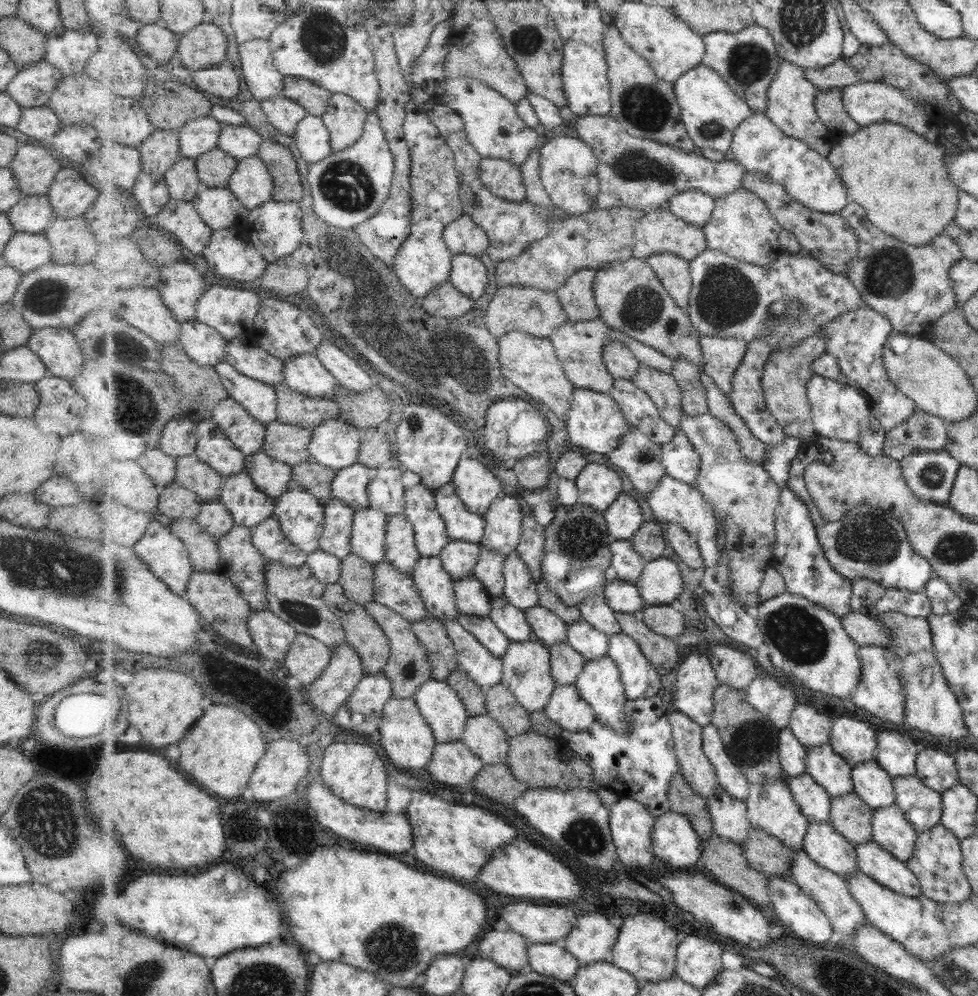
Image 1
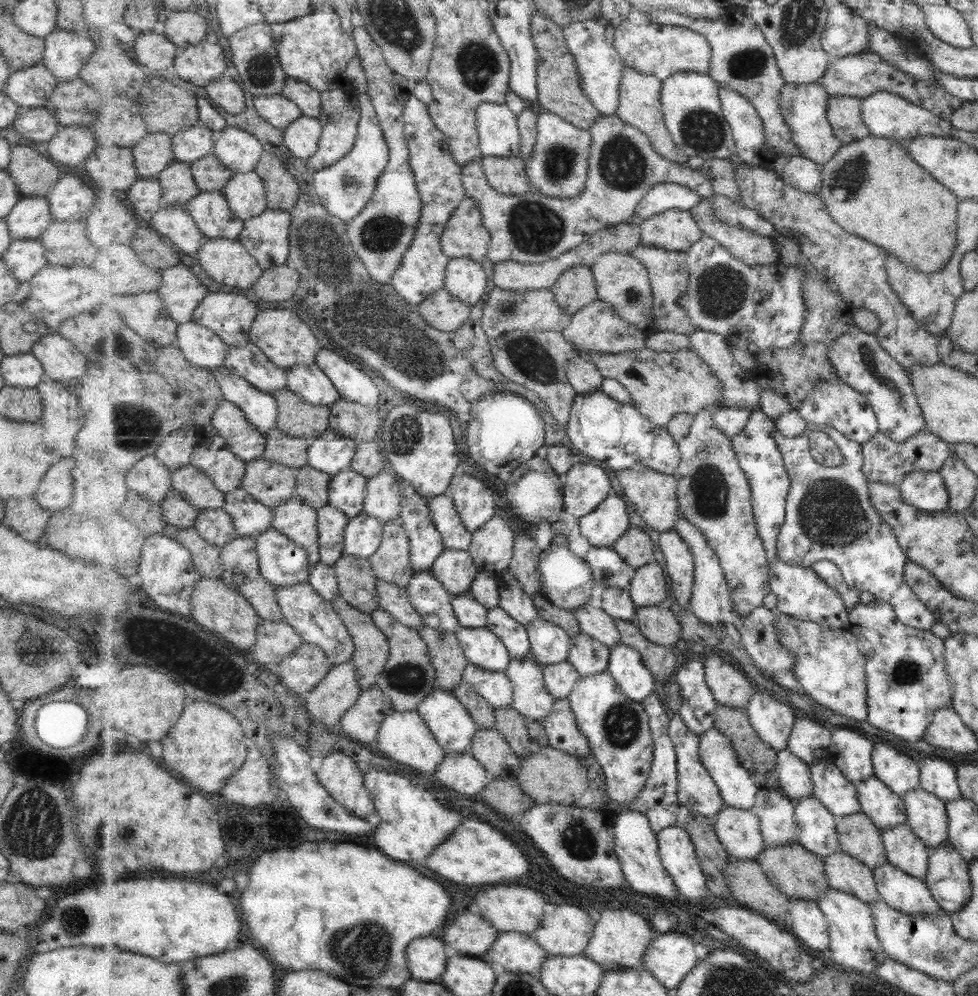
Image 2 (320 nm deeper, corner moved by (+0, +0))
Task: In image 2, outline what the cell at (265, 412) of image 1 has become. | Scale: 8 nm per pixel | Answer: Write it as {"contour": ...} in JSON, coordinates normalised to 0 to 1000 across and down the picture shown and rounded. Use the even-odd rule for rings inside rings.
{"contour":[[[231,367],[214,372],[221,379],[229,400],[249,412],[252,419],[269,436],[273,437],[284,428],[285,409],[279,396],[265,392]]]}

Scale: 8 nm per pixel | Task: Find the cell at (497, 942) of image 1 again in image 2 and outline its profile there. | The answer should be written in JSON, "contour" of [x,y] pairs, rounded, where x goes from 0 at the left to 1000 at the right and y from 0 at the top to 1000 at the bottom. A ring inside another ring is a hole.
{"contour":[[[468,914],[462,918],[449,941],[463,958],[498,963],[512,936],[492,919]]]}

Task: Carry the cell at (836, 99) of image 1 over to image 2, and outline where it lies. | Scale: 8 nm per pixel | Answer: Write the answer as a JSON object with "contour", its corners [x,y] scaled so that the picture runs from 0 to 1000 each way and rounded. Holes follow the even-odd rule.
{"contour":[[[850,97],[846,116],[863,145],[893,137],[881,119],[881,99],[876,97]]]}

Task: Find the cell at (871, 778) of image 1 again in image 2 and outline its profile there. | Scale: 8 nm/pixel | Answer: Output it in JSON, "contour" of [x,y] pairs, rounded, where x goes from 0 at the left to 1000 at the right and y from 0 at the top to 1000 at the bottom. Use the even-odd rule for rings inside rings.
{"contour":[[[894,777],[875,787],[881,815],[890,818],[900,832],[922,828],[926,825],[925,808],[907,787]]]}

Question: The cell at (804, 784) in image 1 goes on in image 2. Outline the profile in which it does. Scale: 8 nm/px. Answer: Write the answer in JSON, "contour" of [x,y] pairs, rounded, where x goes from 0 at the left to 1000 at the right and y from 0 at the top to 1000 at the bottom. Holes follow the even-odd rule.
{"contour":[[[832,798],[813,806],[814,821],[818,831],[816,845],[823,849],[825,853],[837,858],[840,862],[861,853],[859,837],[856,835],[856,820]]]}

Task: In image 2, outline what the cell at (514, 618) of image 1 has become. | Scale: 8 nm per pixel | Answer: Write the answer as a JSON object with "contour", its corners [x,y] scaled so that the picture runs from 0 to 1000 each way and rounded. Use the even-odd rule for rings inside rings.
{"contour":[[[508,608],[499,613],[497,630],[513,641],[524,662],[543,658],[542,637],[538,628],[529,624],[514,609]]]}

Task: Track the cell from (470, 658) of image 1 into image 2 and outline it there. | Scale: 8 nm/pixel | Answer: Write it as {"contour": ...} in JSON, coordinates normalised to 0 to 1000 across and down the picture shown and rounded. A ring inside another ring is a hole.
{"contour":[[[480,665],[474,683],[483,687],[485,693],[493,697],[505,712],[518,711],[526,706],[526,687],[517,674],[500,674]]]}

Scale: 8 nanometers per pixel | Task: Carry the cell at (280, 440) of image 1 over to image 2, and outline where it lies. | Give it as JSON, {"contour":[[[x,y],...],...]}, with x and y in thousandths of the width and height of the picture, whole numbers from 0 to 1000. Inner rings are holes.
{"contour":[[[284,429],[276,432],[272,439],[272,454],[269,458],[271,461],[301,471],[307,471],[316,466],[317,442],[296,437]]]}

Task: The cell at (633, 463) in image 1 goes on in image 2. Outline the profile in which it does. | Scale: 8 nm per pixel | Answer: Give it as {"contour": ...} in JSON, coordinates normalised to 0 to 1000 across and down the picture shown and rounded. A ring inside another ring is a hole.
{"contour":[[[657,469],[647,472],[635,472],[631,475],[635,489],[642,501],[647,506],[651,516],[657,520],[663,532],[672,532],[675,535],[686,533],[695,521],[692,497],[692,482],[688,477],[683,477],[674,472]]]}

